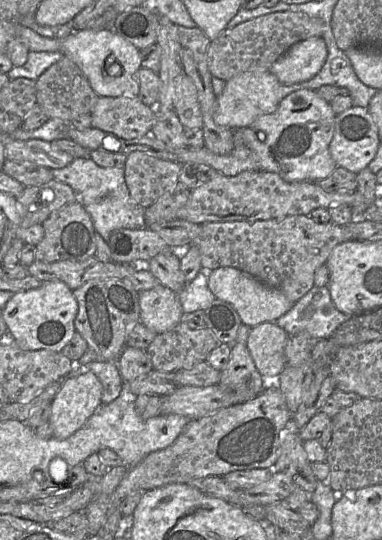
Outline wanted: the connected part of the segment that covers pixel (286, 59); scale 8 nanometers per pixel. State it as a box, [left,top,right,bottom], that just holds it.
[270,36,328,85]

